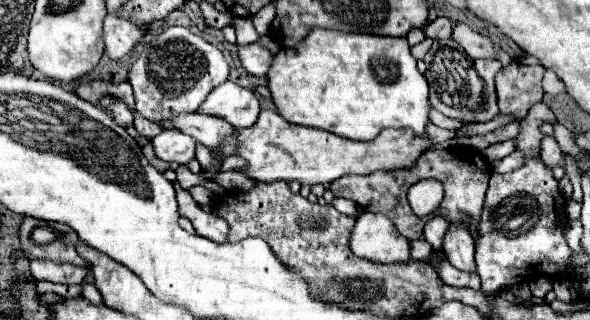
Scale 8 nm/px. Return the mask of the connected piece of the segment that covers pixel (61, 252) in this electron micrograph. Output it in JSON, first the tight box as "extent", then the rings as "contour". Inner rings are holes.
{"extent":[19,218,87,266],"contour":[[[25,218],[19,226],[19,240],[21,240],[21,250],[25,252],[29,260],[41,258],[41,260],[57,260],[57,262],[71,262],[77,266],[87,266],[85,260],[75,250],[75,242],[79,240],[79,236],[65,224],[57,224],[57,222],[45,224],[37,218]],[[37,226],[51,228],[57,234],[57,238],[49,244],[35,244],[31,240],[31,232]]]}

